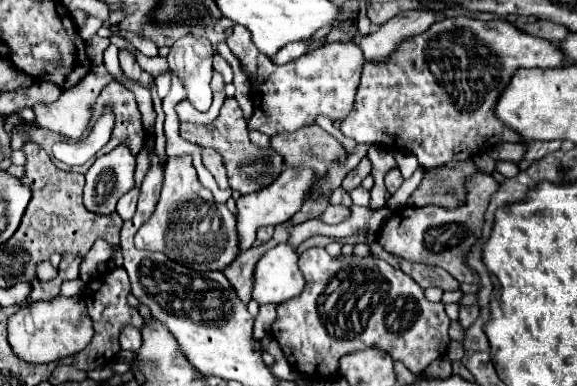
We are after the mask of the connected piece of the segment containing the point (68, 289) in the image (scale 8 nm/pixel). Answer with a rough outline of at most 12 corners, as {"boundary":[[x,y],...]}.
{"boundary":[[80,279],[65,281],[60,294],[81,295],[86,284]]}

